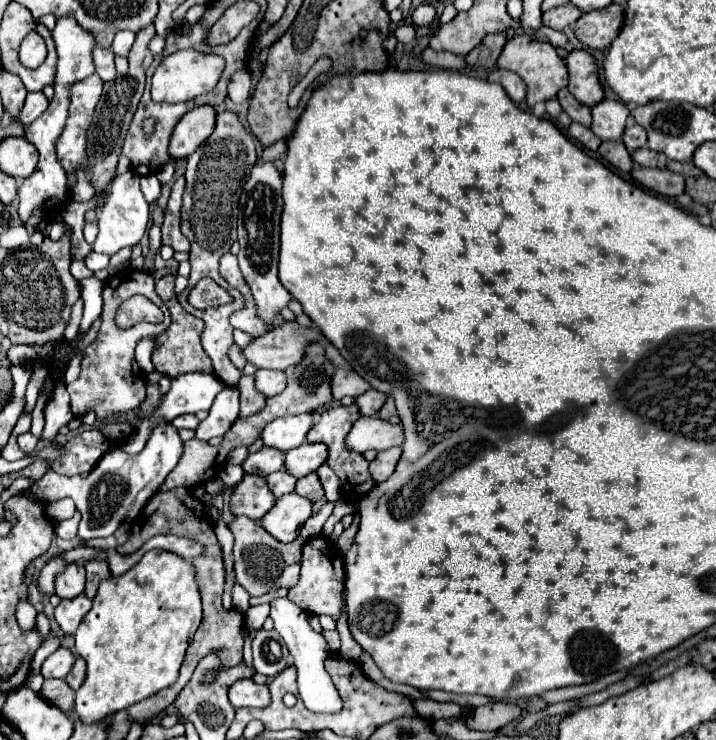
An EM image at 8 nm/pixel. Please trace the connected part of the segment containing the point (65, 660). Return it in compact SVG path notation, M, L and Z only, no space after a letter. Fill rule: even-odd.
M58 648L54 654L50 654L42 664L42 676L44 678L66 678L74 662L74 656L68 648Z

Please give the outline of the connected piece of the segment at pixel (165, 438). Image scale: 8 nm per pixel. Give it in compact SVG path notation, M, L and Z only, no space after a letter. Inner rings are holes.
M160 424L152 430L152 434L146 442L146 448L140 454L128 456L126 452L120 452L120 448L114 448L102 456L102 460L88 474L88 478L60 476L50 468L40 480L36 480L22 494L36 498L36 500L42 498L46 502L54 502L54 500L70 496L82 514L78 536L82 540L106 538L116 532L116 528L122 524L122 520L126 520L126 518L134 520L142 512L142 508L156 494L160 484L172 472L172 468L180 460L182 452L184 452L184 442L180 440L178 430L172 424Z

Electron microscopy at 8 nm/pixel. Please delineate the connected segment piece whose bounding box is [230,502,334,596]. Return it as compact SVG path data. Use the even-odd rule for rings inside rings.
M324 504L322 510L314 516L310 516L304 522L304 528L300 528L300 534L296 536L294 542L278 542L274 536L268 536L268 532L254 520L250 518L234 518L234 522L230 524L230 530L234 534L234 572L236 572L236 582L242 584L250 596L252 592L256 594L256 586L270 586L270 588L292 588L298 584L300 578L300 560L302 560L302 546L306 540L314 538L320 534L324 522L328 520L330 512L332 512L334 504Z

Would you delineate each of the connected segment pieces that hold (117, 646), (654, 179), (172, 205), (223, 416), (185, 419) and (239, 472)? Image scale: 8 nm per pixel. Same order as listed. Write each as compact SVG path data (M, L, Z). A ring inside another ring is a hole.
M152 550L122 576L104 580L94 598L92 610L80 622L76 632L76 652L86 660L86 678L76 690L74 712L80 722L94 724L108 718L118 710L124 710L178 680L184 652L200 626L202 602L200 590L192 572L192 562L162 550Z
M636 168L632 170L632 178L644 188L662 196L680 196L684 192L684 178L670 170Z
M178 178L172 186L172 194L164 212L162 222L162 244L172 246L176 252L188 252L190 242L180 232L180 208L182 208L182 192L184 192L184 178Z
M226 386L214 400L208 418L200 422L200 440L224 436L238 418L238 388Z
M184 414L184 416L178 416L176 420L172 420L172 424L176 426L176 428L196 428L198 426L198 418L194 416L194 414Z
M228 466L228 468L224 468L224 472L220 474L220 478L222 478L222 482L224 482L226 486L236 486L236 484L242 480L242 476L244 476L242 466Z

